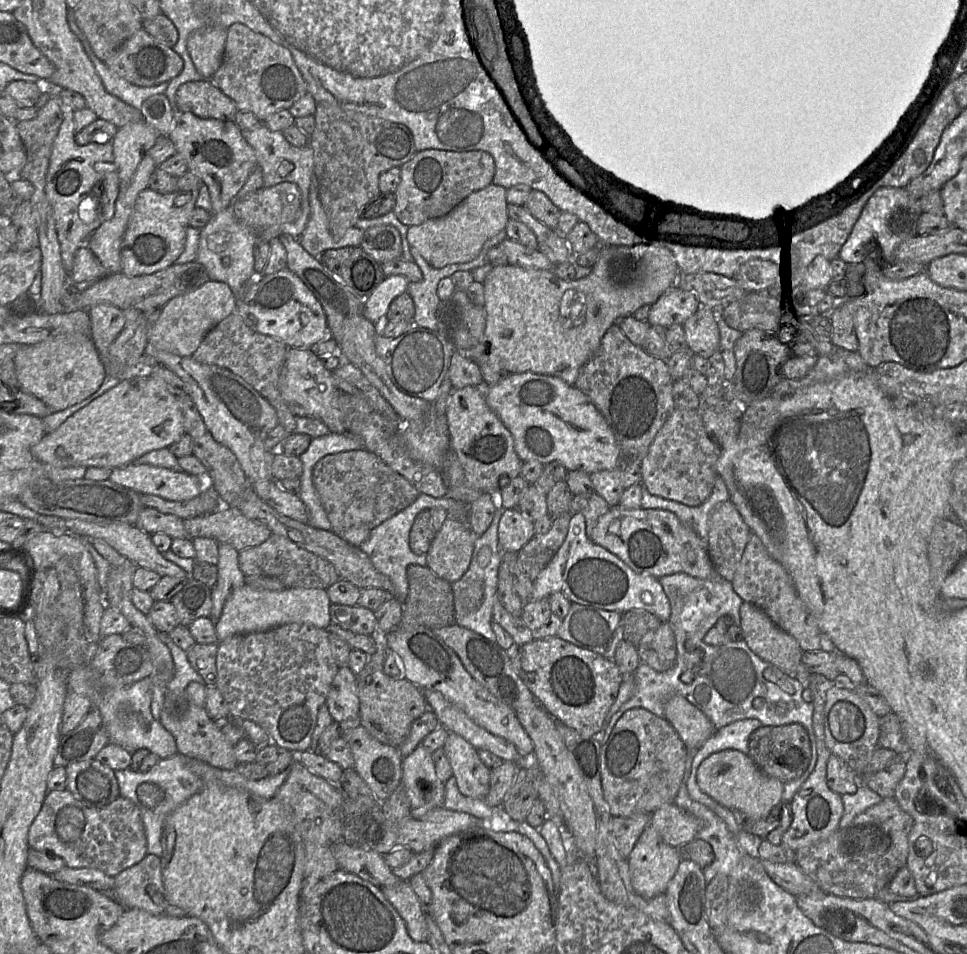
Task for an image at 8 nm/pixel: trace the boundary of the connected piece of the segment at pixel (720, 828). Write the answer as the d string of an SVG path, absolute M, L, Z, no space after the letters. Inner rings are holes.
M685 783L677 794L675 804L699 820L700 829L695 838L708 842L713 848L714 861L702 868L705 883L709 883L718 874L729 876L744 852L738 845L735 835L712 811L689 797Z

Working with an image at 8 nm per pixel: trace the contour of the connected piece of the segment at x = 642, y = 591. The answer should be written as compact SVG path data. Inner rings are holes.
M576 512L571 517L567 537L534 581L532 599L547 598L555 592L563 593L572 603L624 613L643 609L654 614L662 623L671 615L669 599L659 579L646 573L638 573L606 548L595 544L586 532L585 517Z

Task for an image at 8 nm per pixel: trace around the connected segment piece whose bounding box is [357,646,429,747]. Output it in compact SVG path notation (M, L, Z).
M379 646L369 655L365 668L357 675L359 717L361 725L375 739L386 745L399 747L407 738L413 721L427 711L429 706L422 689L404 676L392 678L385 673L387 652L385 646Z

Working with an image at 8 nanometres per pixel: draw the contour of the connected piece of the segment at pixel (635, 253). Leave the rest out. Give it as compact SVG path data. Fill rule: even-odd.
M637 244L634 246L623 246L623 245L600 245L600 253L597 262L592 267L592 271L589 275L573 279L573 280L562 280L558 278L552 269L550 270L535 270L527 269L510 264L506 265L494 265L486 276L484 285L484 311L485 311L485 329L483 336L479 343L467 350L457 350L462 352L467 358L473 360L478 366L488 364L493 367L500 367L500 369L507 370L511 373L522 373L522 372L535 372L538 374L546 374L556 376L564 380L569 385L575 385L578 378L580 368L588 362L597 349L600 346L601 340L606 331L612 326L617 325L617 322L627 316L633 315L639 308L643 306L651 306L654 304L665 292L673 288L677 284L679 277L678 265L673 257L672 253L662 247L648 246L645 244ZM631 258L637 264L637 278L625 284L617 284L611 277L611 264L616 259L629 259Z

